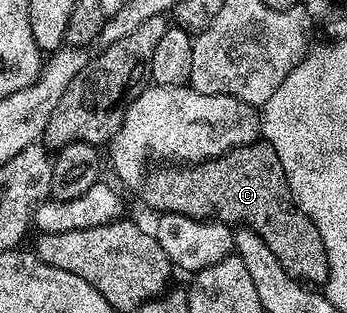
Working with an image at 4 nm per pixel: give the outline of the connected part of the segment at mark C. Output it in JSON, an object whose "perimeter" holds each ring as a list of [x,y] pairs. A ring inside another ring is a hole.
{"perimeter":[[[256,140],[248,146],[236,146],[214,160],[159,169],[163,170],[146,179],[147,187],[143,190],[144,200],[155,212],[242,224],[269,244],[273,256],[281,260],[281,268],[285,268],[290,278],[298,278],[303,284],[326,283],[329,256],[325,252],[325,240],[321,240],[321,232],[317,232],[313,220],[295,203],[285,168],[281,168],[277,152],[267,142]]]}

